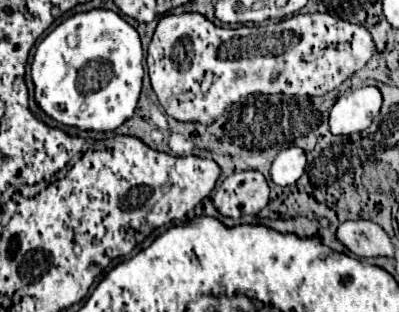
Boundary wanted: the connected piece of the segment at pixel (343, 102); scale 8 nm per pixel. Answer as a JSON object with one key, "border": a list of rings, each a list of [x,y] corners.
{"border":[[[360,87],[340,95],[330,115],[330,131],[334,135],[350,135],[370,127],[382,107],[378,87]]]}

